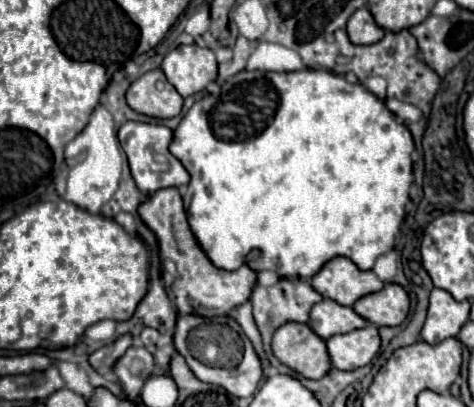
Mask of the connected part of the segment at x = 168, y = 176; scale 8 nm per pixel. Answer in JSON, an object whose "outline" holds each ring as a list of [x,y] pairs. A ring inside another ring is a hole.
{"outline":[[[125,122],[117,132],[119,144],[127,154],[129,170],[143,194],[153,194],[161,188],[169,186],[185,186],[189,182],[189,174],[183,168],[183,164],[167,150],[171,144],[171,130],[167,126],[157,124],[143,124],[143,122]]]}

